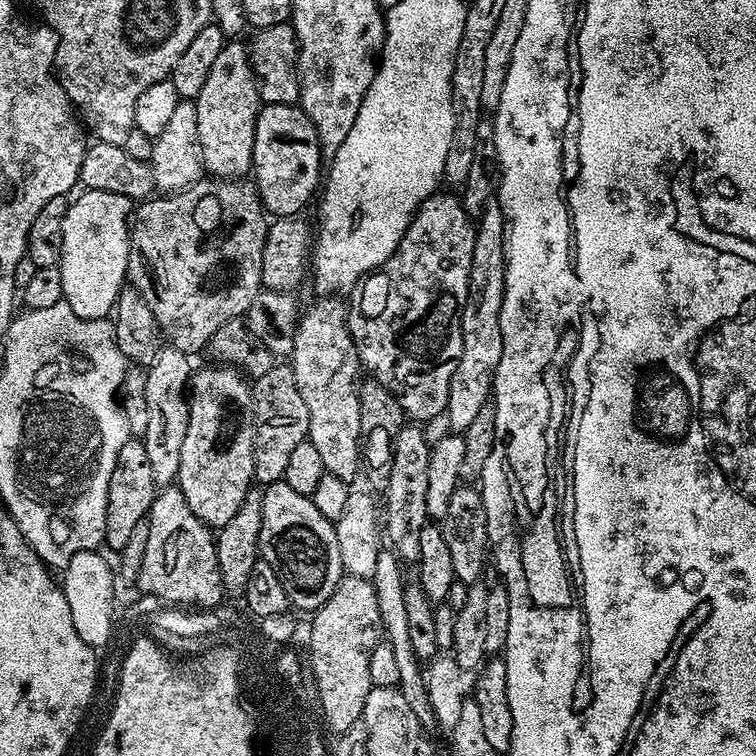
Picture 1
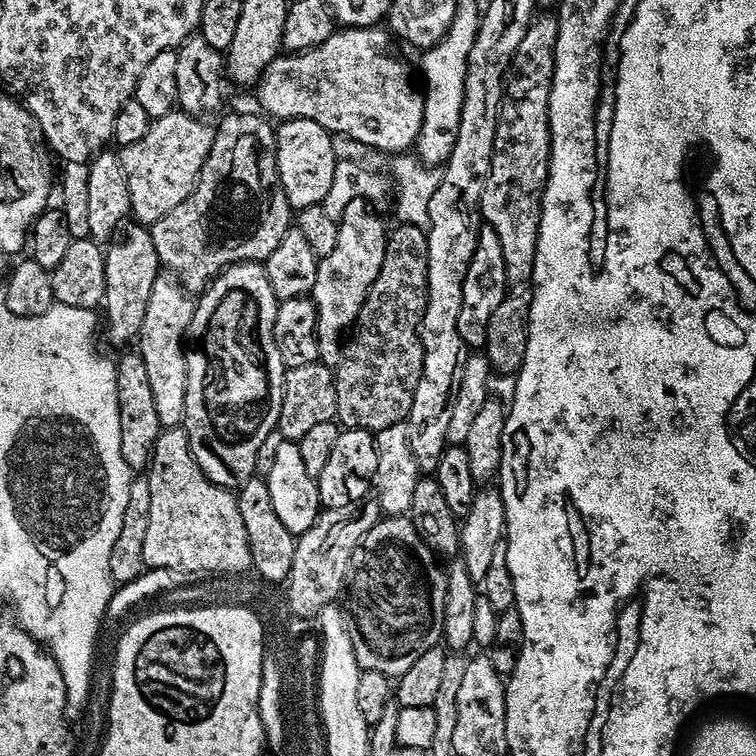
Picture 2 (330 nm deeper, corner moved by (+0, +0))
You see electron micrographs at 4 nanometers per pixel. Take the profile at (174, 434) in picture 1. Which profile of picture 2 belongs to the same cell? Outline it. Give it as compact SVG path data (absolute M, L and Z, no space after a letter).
M162 274L150 290L150 302L146 306L146 318L142 318L138 351L150 377L150 391L154 394L154 407L158 410L161 429L183 425L186 410L186 337L190 318L196 305L193 297L185 292L180 281Z

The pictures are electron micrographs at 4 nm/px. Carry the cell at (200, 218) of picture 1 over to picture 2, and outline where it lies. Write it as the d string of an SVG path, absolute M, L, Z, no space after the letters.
M232 112L229 116L224 116L220 120L220 125L215 125L214 131L216 137L210 146L210 154L206 158L206 162L202 166L200 176L196 179L194 190L182 202L178 202L178 206L174 206L174 210L170 210L170 214L162 214L162 218L158 218L158 222L150 225L150 231L154 238L154 250L158 250L158 258L161 265L175 279L180 281L185 292L189 294L199 294L220 275L224 269L229 268L232 264L243 264L245 262L263 262L267 260L270 254L274 254L278 242L282 242L284 235L288 233L288 229L294 224L294 210L288 205L286 198L286 190L282 190L282 182L278 178L278 162L276 161L276 130L263 115L255 116L252 112Z

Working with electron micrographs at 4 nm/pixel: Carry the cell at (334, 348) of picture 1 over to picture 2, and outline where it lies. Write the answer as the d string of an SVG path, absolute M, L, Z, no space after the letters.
M364 199L348 202L338 221L338 242L334 242L334 250L320 257L318 278L314 278L310 295L318 314L316 337L322 364L334 366L340 360L342 337L356 321L374 278L378 278L378 270L382 270L390 232L387 227L384 229L379 214L372 208L375 207Z

